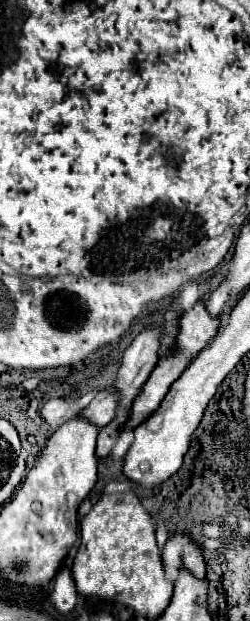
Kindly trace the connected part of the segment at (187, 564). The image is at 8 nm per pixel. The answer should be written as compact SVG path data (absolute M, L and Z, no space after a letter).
M177 530L169 536L169 540L163 546L161 556L163 556L163 566L167 570L187 568L197 578L205 576L205 558L203 558L201 546L181 530Z

